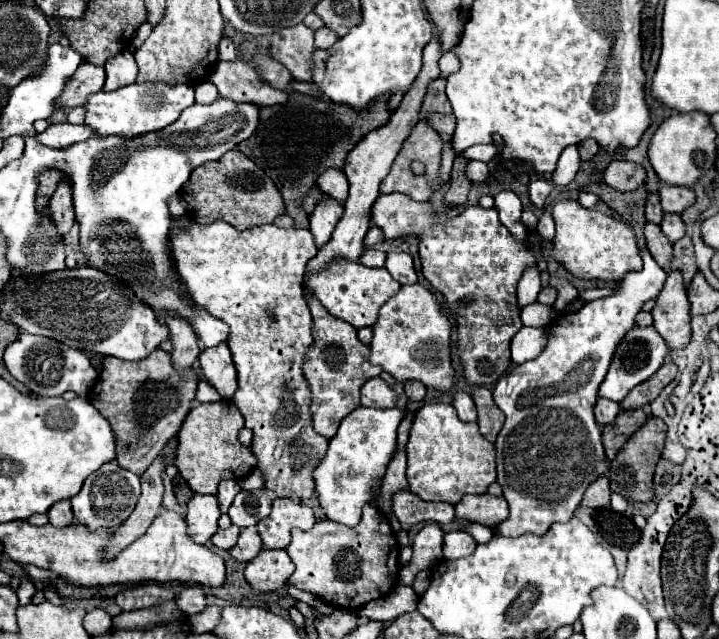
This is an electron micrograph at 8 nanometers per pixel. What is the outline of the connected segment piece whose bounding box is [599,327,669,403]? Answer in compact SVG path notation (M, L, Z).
M633 327L631 331L625 333L625 337L619 341L611 367L607 371L605 381L599 387L599 395L613 399L617 403L623 401L623 397L639 383L643 383L645 379L649 379L663 363L665 357L669 353L669 347L665 345L665 339L661 339L661 335L657 333L655 327Z

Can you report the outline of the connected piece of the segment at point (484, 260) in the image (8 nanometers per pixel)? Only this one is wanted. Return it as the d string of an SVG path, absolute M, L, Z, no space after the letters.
M405 193L381 195L373 205L371 225L383 229L385 239L395 239L399 235L419 235L419 259L423 277L445 297L449 309L457 321L457 349L463 377L469 385L495 385L501 375L507 373L511 365L509 343L513 335L523 327L517 309L517 283L525 269L537 265L537 255L529 245L529 239L517 241L509 229L497 217L495 209L465 207L459 215L443 219L431 205L431 201L415 201Z

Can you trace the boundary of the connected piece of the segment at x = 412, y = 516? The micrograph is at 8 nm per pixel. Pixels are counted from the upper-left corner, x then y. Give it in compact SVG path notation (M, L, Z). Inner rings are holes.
M401 489L393 495L393 513L403 525L403 529L409 529L415 523L421 521L437 521L437 523L451 523L453 521L453 505L449 503L427 503L419 499L409 489Z

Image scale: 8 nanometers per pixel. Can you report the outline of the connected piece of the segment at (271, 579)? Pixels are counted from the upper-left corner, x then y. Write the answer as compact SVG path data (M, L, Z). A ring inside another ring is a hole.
M261 549L245 567L245 579L259 591L275 591L287 583L293 573L293 561L285 549Z

